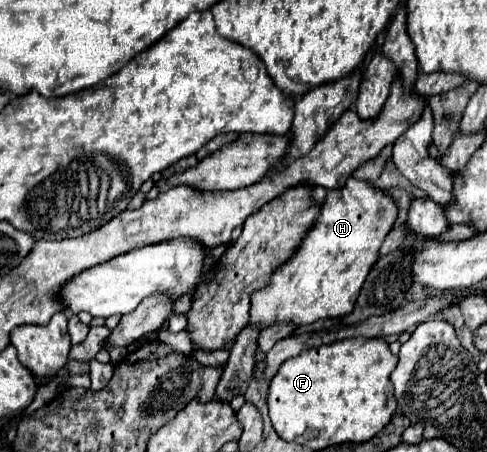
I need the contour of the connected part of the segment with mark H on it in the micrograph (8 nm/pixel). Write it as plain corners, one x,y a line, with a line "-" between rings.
348,178
342,190
330,190
318,218
300,240
296,252
274,270
262,290
252,294
250,324
258,328
274,322
312,324
320,318
350,314
396,216
398,206
394,198
364,180

